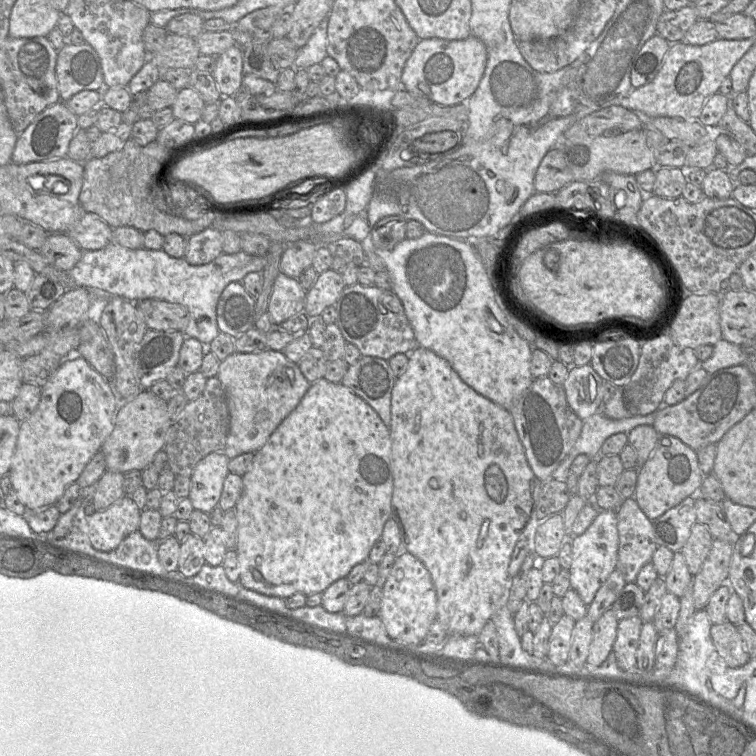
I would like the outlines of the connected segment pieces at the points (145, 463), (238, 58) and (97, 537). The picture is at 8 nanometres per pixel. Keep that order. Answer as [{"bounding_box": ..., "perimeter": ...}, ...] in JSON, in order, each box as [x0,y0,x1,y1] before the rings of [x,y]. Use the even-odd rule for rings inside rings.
[{"bounding_box":[100,390,172,473],"perimeter":[[[142,390],[116,410],[114,429],[100,449],[104,454],[108,471],[120,473],[132,470],[143,471],[152,463],[156,453],[163,450],[166,433],[172,424],[167,402],[150,390]]]},{"bounding_box":[212,45,243,96],"perimeter":[[[234,45],[217,57],[212,75],[223,96],[233,96],[242,86],[243,49]]]},{"bounding_box":[88,495,141,551],"perimeter":[[[124,495],[106,509],[88,517],[88,537],[92,547],[111,551],[130,533],[139,530],[141,509],[130,495]]]}]

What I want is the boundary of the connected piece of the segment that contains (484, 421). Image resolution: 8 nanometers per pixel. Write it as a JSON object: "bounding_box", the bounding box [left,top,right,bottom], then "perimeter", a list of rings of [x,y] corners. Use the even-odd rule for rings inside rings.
{"bounding_box":[391,347,541,635],"perimeter":[[[416,347],[409,354],[406,371],[396,378],[391,395],[391,464],[393,473],[392,517],[397,521],[402,539],[402,551],[417,557],[429,570],[437,594],[437,620],[449,635],[469,635],[479,632],[496,610],[507,604],[509,591],[508,567],[518,539],[522,536],[532,511],[535,509],[541,489],[541,481],[535,476],[518,437],[509,410],[477,393],[464,383],[450,364],[433,351]]]}

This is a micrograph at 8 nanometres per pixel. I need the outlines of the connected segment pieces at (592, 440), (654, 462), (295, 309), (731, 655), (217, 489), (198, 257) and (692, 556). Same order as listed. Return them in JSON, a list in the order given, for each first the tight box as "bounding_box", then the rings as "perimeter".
[{"bounding_box":[551,411,655,482],"perimeter":[[[602,411],[583,420],[583,426],[579,438],[567,457],[554,470],[551,477],[566,482],[570,474],[573,460],[579,454],[586,454],[591,459],[598,458],[604,441],[616,433],[629,433],[639,425],[653,425],[655,413],[644,416],[628,416],[623,419],[610,419]]]},{"bounding_box":[634,435,704,521],"perimeter":[[[660,435],[656,448],[647,461],[638,468],[634,498],[641,510],[652,521],[689,496],[696,496],[704,478],[699,468],[696,450],[680,439]]]},{"bounding_box":[267,273,305,326],"perimeter":[[[279,273],[274,282],[267,312],[275,326],[280,326],[289,318],[304,313],[305,291],[298,280]]]},{"bounding_box":[711,620,750,668],"perimeter":[[[728,620],[711,626],[712,641],[726,664],[739,668],[750,660],[742,635],[737,627]]]},{"bounding_box":[188,451,229,513],"perimeter":[[[215,451],[196,464],[190,476],[188,495],[194,509],[209,513],[219,504],[223,484],[229,473],[229,460],[224,452]]]},{"bounding_box":[184,227,223,265],"perimeter":[[[209,227],[187,238],[184,259],[191,265],[205,265],[223,253],[222,232]]]},{"bounding_box":[680,522,713,576],"perimeter":[[[696,522],[692,526],[690,536],[680,551],[693,576],[702,568],[711,550],[713,540],[706,525]]]}]

